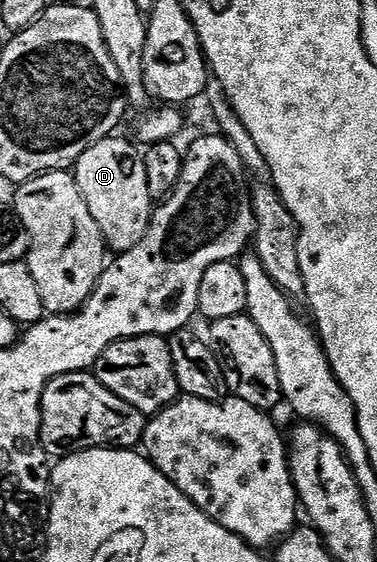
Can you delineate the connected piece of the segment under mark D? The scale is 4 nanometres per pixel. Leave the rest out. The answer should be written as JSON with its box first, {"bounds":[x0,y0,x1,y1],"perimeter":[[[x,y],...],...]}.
{"bounds":[74,135,154,253],"perimeter":[[[111,135],[100,142],[96,142],[82,157],[78,159],[74,168],[76,183],[82,193],[86,205],[90,209],[90,217],[98,221],[98,229],[104,235],[104,242],[113,252],[123,253],[134,249],[142,241],[142,237],[148,231],[152,220],[154,204],[147,188],[146,165],[141,148],[135,143],[126,139]]]}

